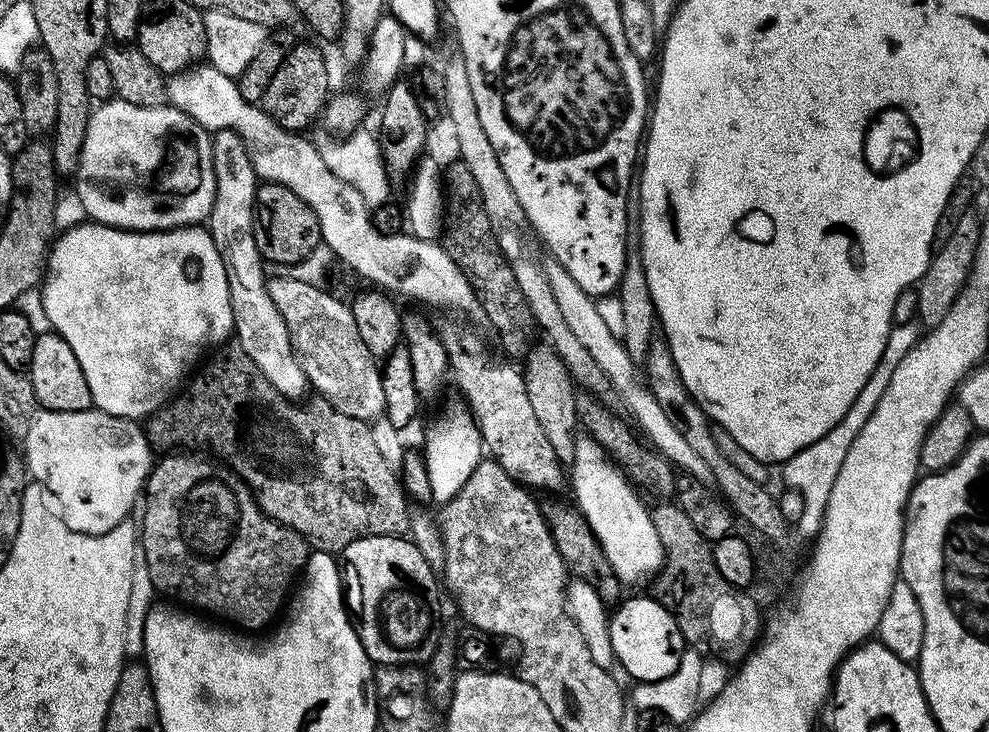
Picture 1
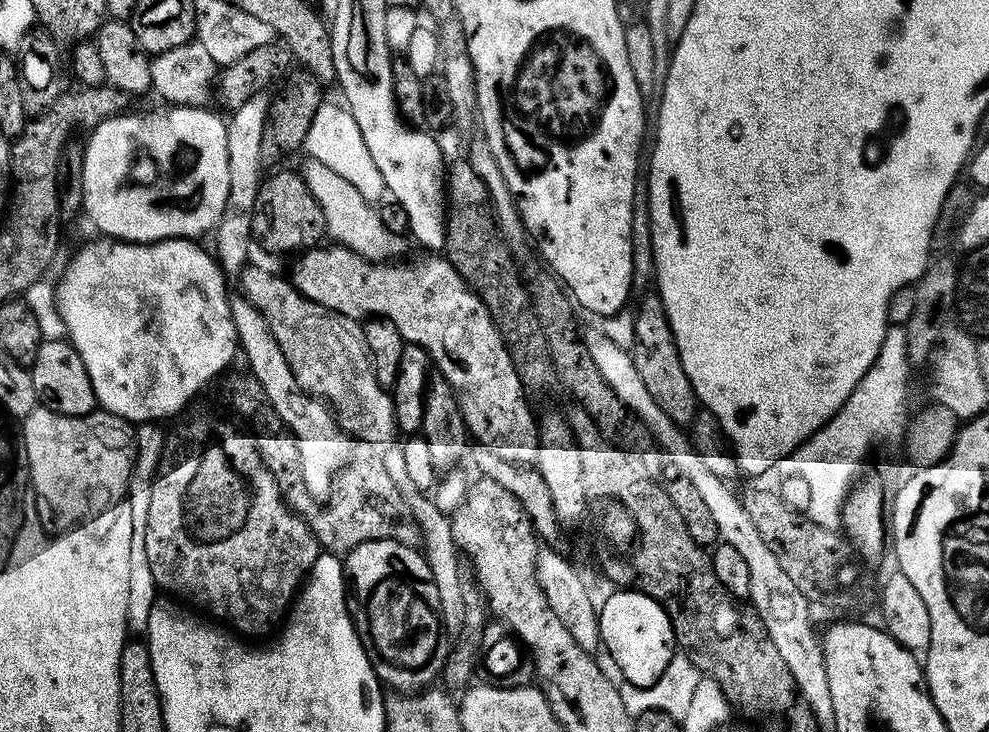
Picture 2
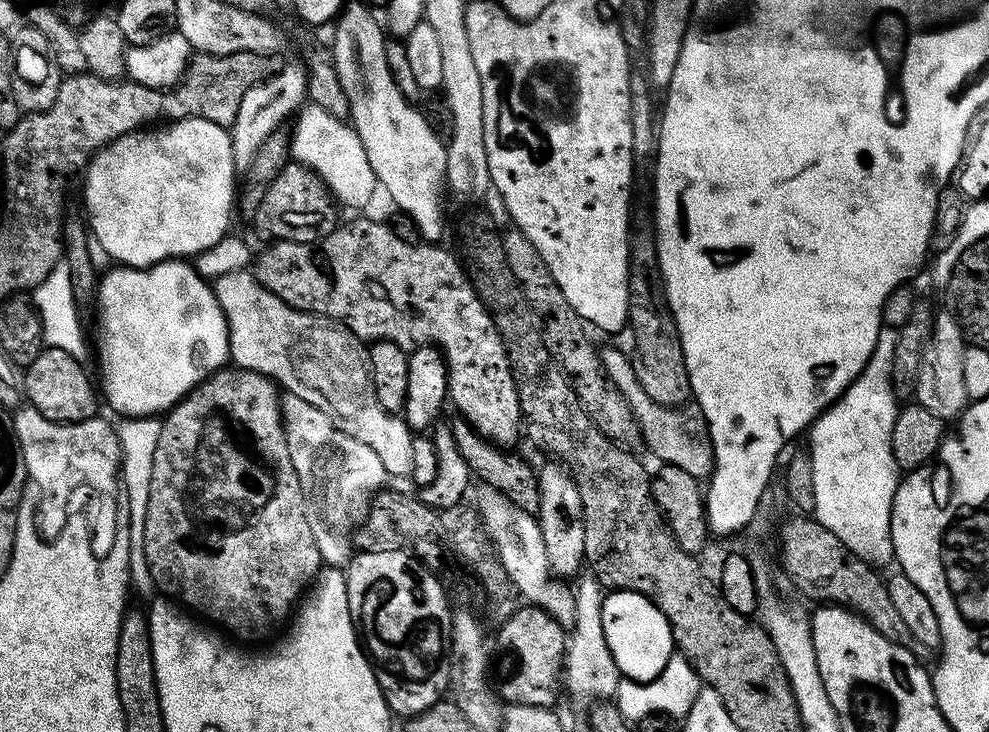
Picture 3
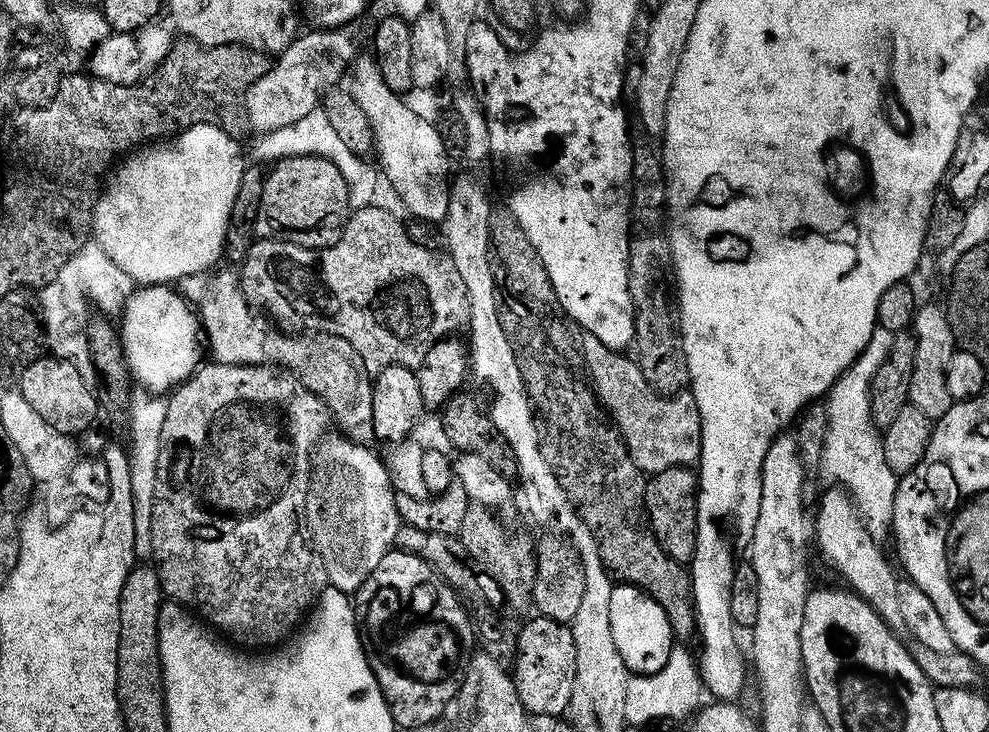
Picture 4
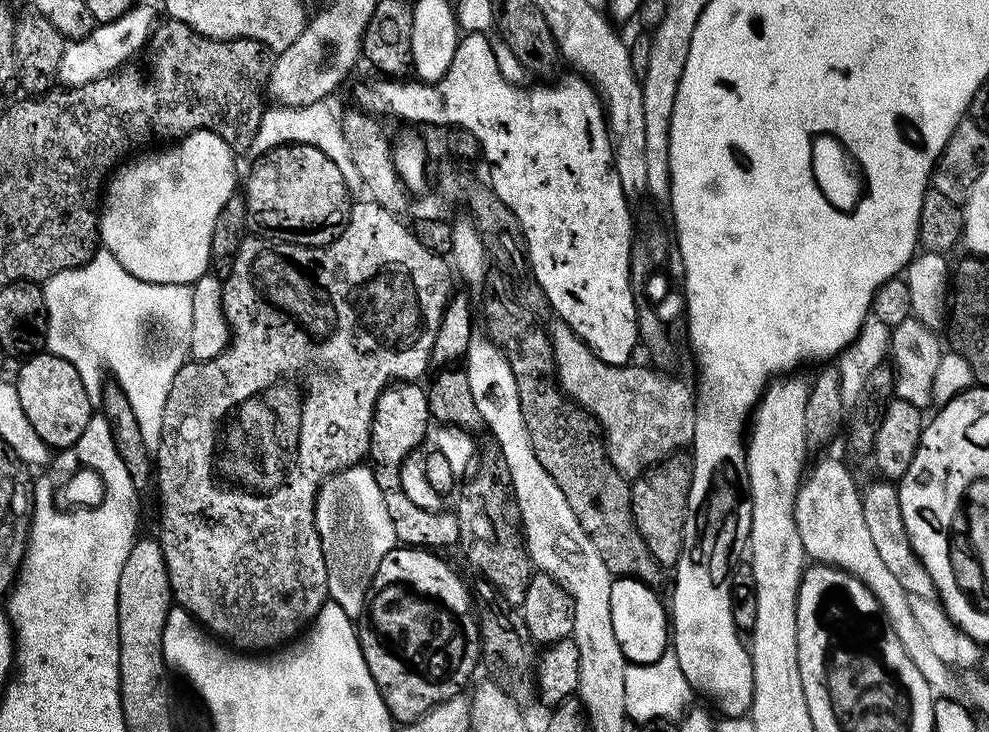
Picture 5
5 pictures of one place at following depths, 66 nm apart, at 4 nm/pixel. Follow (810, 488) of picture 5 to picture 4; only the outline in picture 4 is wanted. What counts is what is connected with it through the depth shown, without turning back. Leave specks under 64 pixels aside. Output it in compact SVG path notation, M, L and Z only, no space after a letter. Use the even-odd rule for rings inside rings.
M839 487L829 488L829 492L820 500L816 520L814 516L814 544L816 542L821 554L848 580L847 585L868 601L870 607L884 619L889 628L903 629L902 610L898 606L897 573L892 573L892 568L880 549L881 545L872 540L865 525L858 519L849 497Z

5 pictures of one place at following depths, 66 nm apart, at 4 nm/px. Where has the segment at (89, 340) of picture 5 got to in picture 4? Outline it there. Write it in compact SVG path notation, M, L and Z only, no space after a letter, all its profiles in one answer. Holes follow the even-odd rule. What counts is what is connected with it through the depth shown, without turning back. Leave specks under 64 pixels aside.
M95 237L84 240L82 247L67 260L50 283L39 291L40 308L45 322L47 349L58 357L76 366L86 381L93 381L93 366L88 352L86 336L83 334L90 313L88 300L92 300L99 311L117 313L134 290L134 281L110 261Z

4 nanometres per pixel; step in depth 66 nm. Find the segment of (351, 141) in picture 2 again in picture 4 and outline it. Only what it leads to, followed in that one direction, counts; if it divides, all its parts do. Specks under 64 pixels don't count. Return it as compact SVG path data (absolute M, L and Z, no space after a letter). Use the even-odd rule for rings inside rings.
M321 109L312 111L306 118L300 118L288 126L279 127L273 131L257 135L251 148L249 159L258 162L266 160L268 164L284 159L286 156L324 156L342 174L342 178L348 183L348 202L353 209L366 208L373 203L372 195L376 192L376 178L368 169L367 159L353 153L342 139L338 138L336 131L327 122Z

